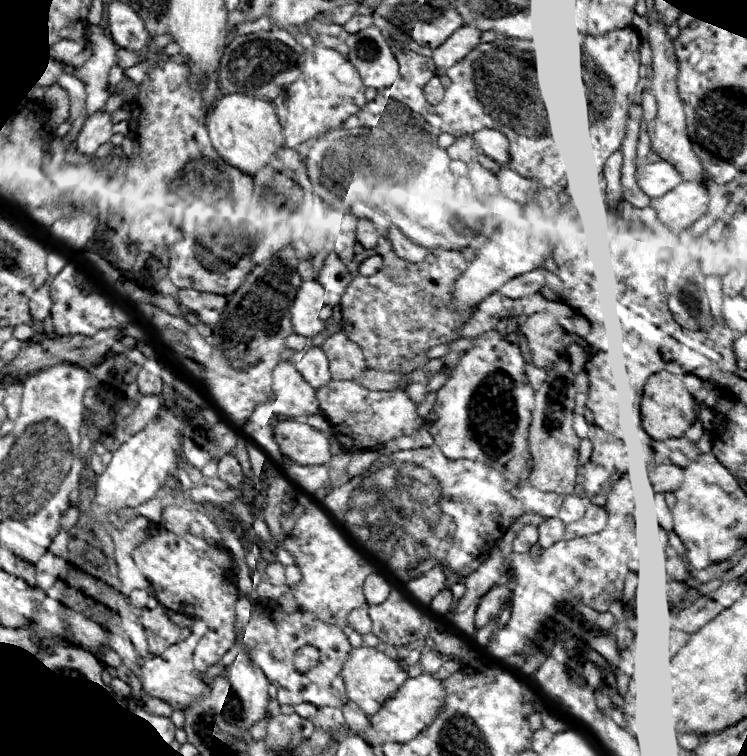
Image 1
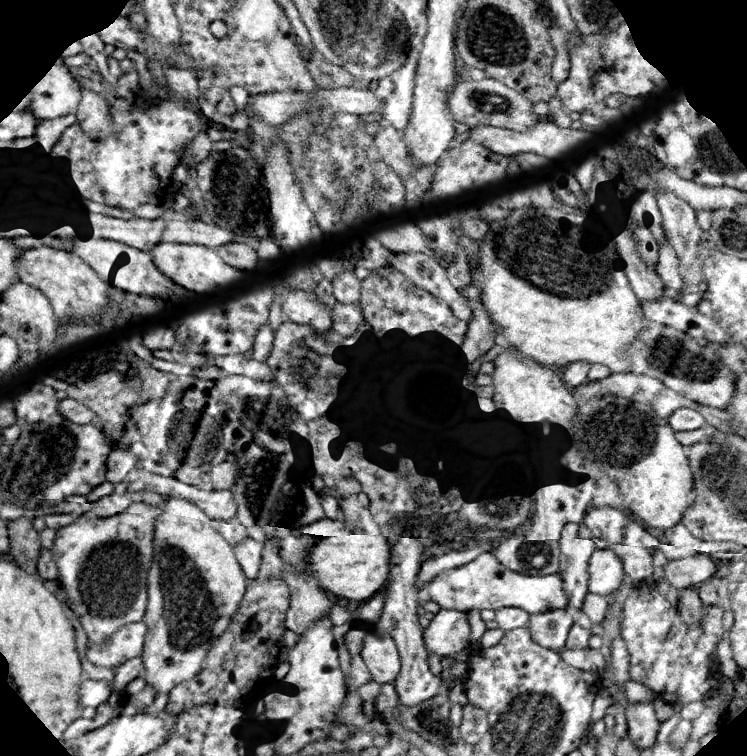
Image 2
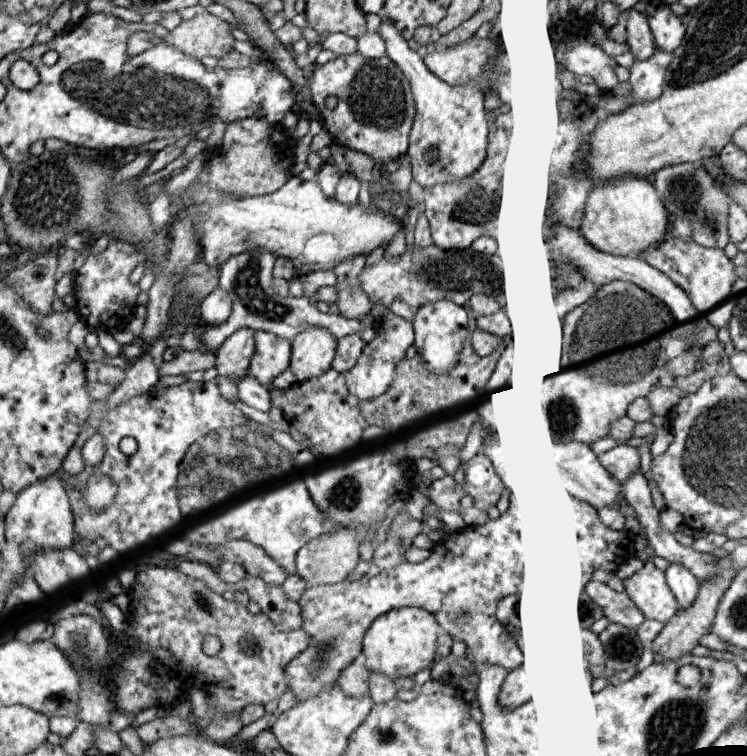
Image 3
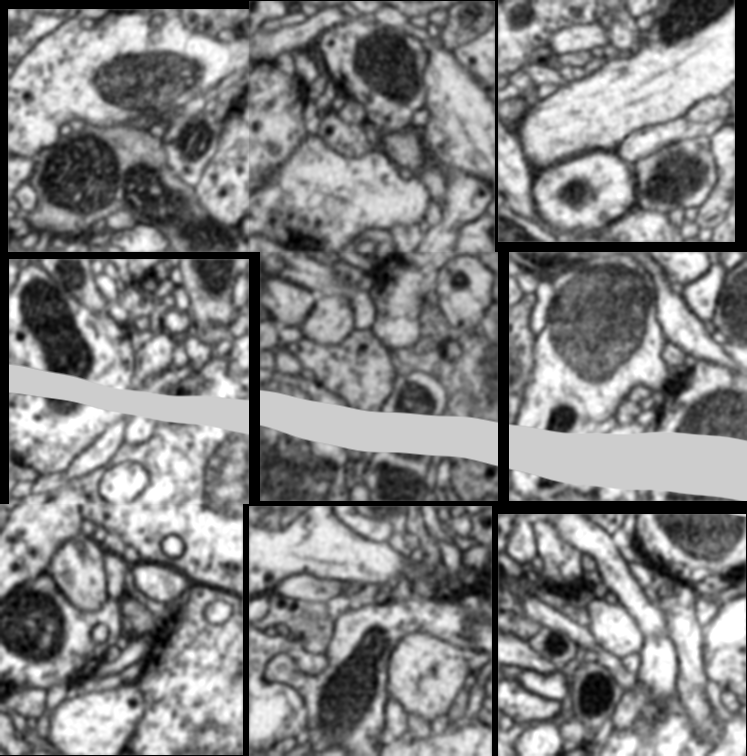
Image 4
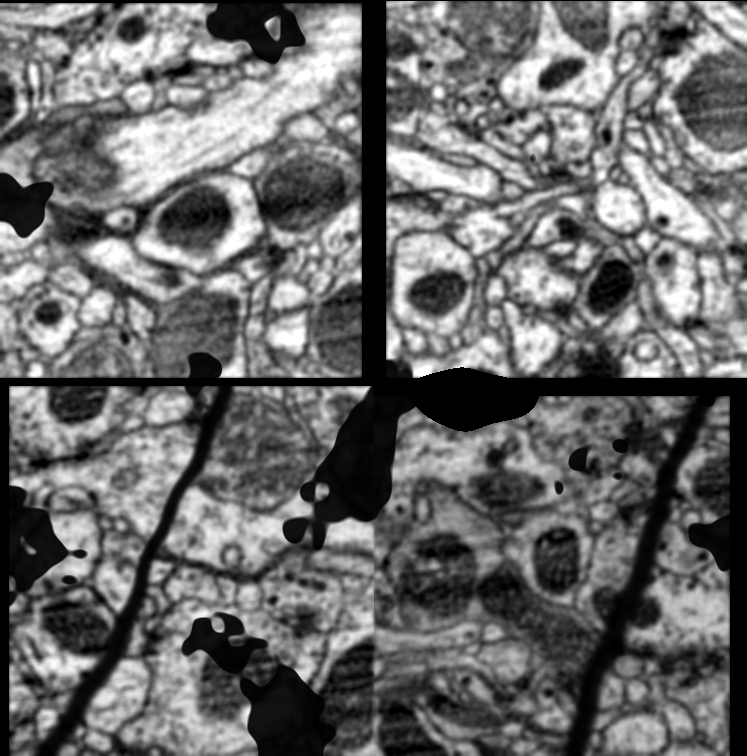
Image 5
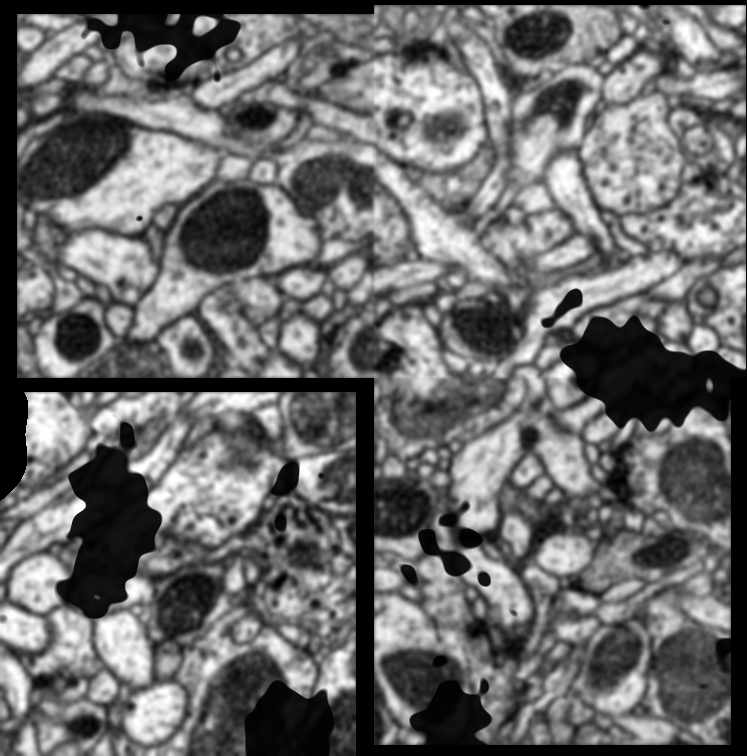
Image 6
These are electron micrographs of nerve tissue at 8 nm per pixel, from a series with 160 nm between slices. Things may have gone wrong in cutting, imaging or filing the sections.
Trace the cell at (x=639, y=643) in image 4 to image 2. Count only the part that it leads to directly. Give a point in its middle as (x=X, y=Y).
(x=378, y=652)

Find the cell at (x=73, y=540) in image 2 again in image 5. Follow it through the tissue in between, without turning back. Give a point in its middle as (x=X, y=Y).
(x=353, y=717)

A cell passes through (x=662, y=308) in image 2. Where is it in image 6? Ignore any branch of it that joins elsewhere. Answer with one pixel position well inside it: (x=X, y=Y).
(x=217, y=91)

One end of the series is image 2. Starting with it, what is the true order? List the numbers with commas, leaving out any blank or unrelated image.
2, 6, 5, 4, 3, 1

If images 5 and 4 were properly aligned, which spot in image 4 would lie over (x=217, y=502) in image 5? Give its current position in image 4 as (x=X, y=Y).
(x=220, y=515)

